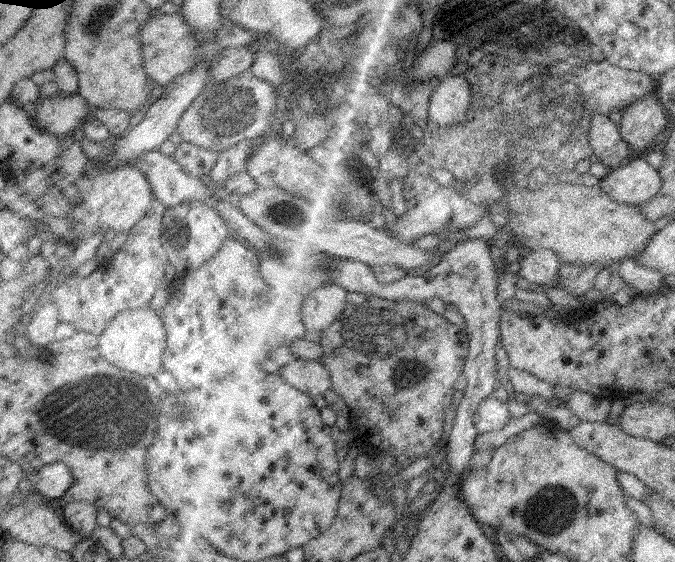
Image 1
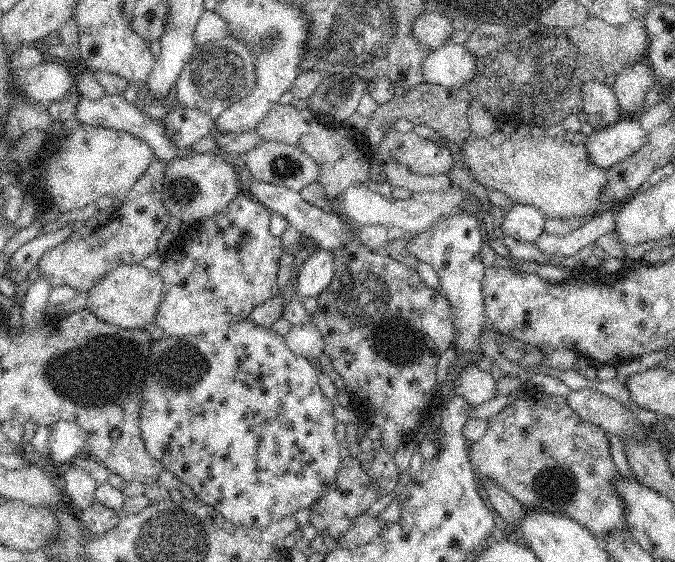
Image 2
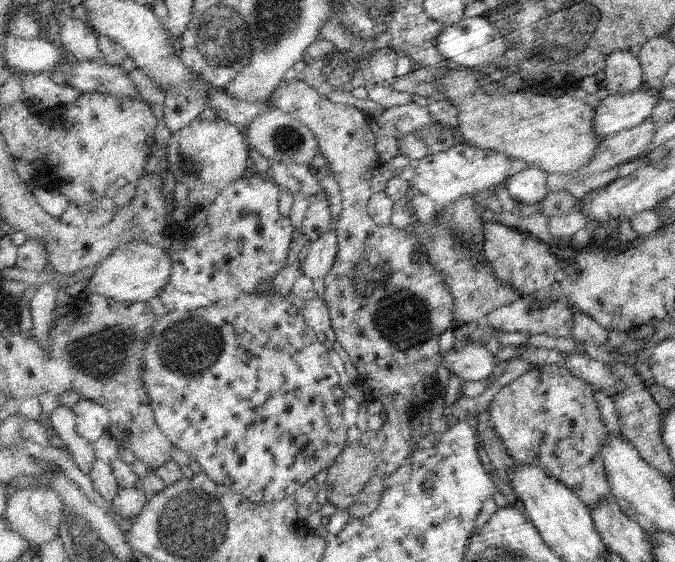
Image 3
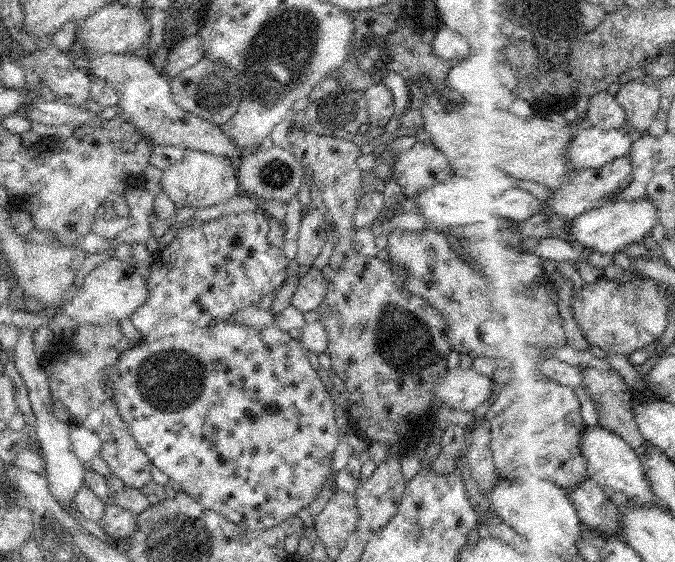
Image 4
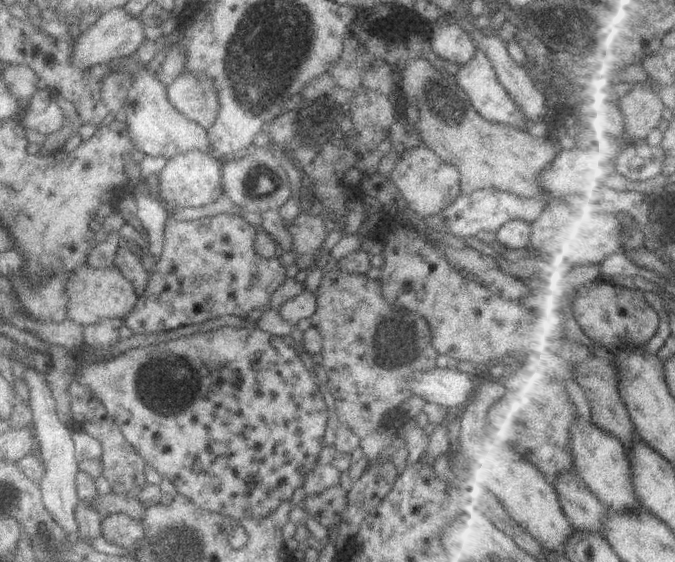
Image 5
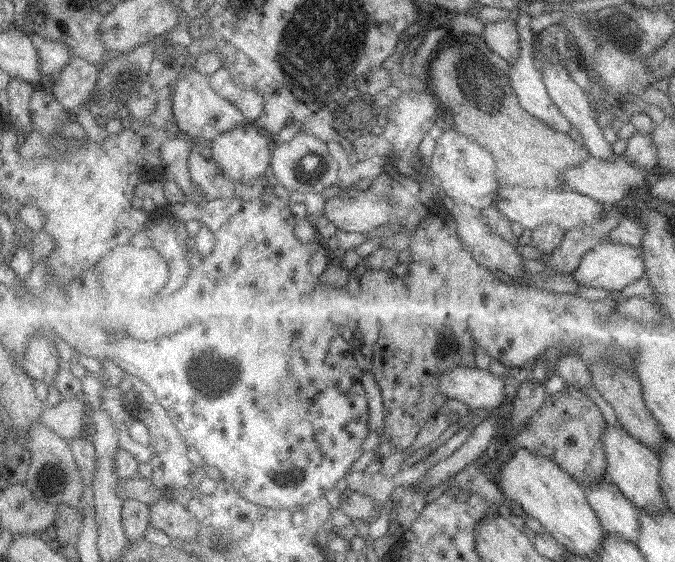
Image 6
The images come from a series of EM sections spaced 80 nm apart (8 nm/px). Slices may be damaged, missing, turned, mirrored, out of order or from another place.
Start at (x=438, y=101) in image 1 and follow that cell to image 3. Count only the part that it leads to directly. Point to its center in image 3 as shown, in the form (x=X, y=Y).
(x=470, y=43)

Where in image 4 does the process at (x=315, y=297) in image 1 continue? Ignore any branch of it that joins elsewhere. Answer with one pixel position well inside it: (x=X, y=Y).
(x=314, y=289)

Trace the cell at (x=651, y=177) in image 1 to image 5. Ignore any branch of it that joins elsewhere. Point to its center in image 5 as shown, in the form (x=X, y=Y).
(x=580, y=171)

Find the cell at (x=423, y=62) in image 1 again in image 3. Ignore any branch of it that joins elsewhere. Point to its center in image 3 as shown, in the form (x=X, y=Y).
(x=444, y=5)

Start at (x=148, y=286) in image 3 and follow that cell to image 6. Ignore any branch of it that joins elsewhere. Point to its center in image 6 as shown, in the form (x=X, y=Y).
(x=128, y=273)

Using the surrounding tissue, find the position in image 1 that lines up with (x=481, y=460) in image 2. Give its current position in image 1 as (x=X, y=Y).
(x=482, y=489)

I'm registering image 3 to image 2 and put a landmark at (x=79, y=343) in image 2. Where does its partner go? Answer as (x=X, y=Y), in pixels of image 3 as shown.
(x=90, y=322)

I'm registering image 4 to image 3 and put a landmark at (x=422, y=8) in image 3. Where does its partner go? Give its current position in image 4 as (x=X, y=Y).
(x=424, y=46)

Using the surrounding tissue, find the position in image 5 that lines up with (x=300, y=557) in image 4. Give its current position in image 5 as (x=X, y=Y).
(x=295, y=549)

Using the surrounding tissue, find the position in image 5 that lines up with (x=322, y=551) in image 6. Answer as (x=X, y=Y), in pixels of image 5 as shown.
(x=284, y=551)

